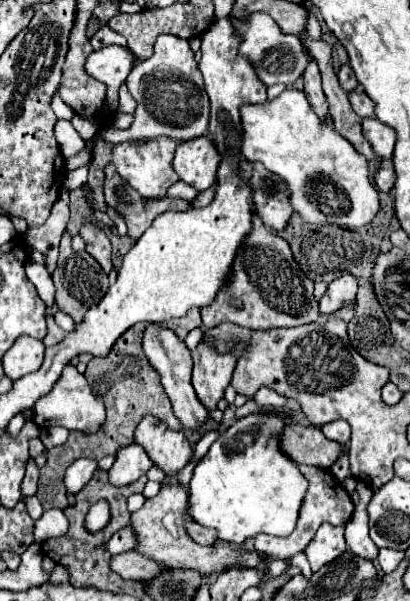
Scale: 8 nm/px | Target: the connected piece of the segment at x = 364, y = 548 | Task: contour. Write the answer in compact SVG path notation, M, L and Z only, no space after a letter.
M359 481L356 487L360 501L356 505L356 511L350 519L350 523L346 523L346 545L350 551L354 551L358 557L364 559L376 559L378 555L378 547L374 545L374 541L370 539L368 531L368 513L367 506L373 495L372 489L364 482Z

